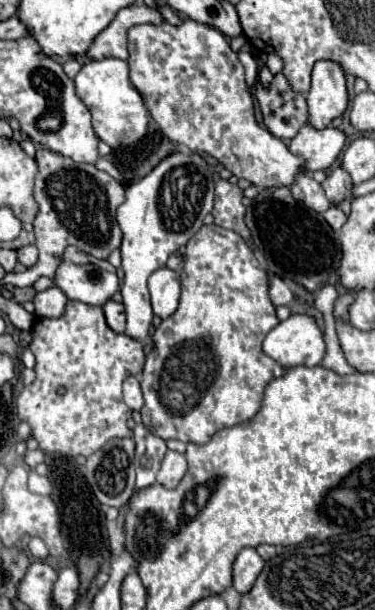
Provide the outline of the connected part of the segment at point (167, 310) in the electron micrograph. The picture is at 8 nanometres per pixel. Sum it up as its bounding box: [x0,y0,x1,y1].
[149,267,181,319]

